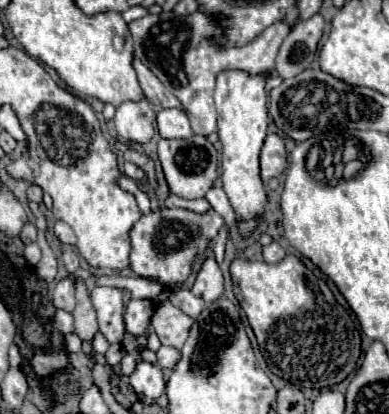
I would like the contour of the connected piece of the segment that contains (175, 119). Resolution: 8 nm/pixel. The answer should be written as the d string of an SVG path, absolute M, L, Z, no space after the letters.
M161 109L157 113L157 127L163 139L189 139L193 129L181 109Z

